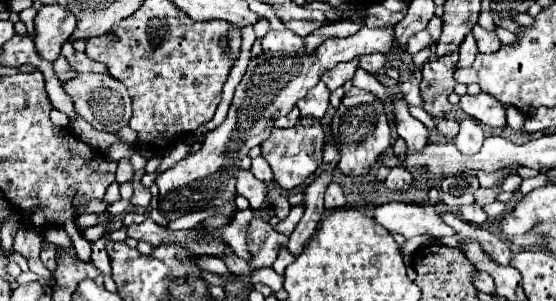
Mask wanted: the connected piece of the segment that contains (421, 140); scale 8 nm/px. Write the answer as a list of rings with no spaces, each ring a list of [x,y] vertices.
[[[398,98],[394,100],[394,120],[400,138],[404,138],[408,152],[420,152],[428,144],[428,128],[410,116],[408,102]]]

